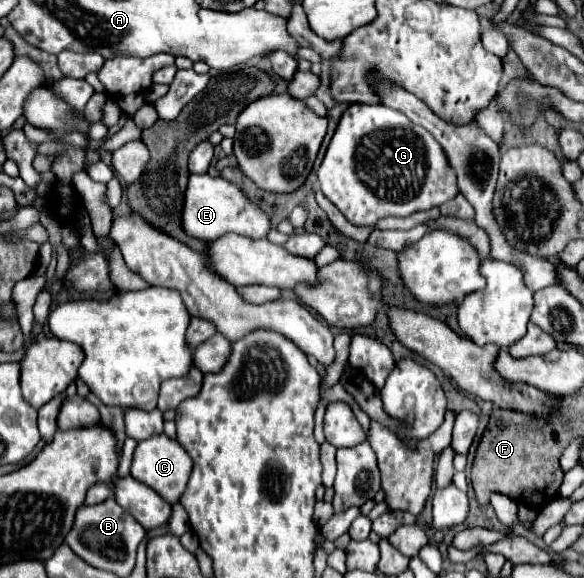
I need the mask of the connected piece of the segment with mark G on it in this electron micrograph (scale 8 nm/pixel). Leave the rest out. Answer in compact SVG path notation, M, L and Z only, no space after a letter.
M347 106L317 174L323 194L355 226L371 226L385 216L431 210L459 192L455 172L437 140L387 106Z

